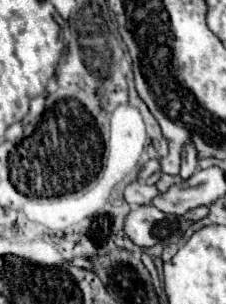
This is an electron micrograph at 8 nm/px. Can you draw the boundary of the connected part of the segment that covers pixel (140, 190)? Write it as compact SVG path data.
M133 181L125 187L125 201L129 205L147 205L153 201L153 197L159 195L155 185L147 185L143 181Z

